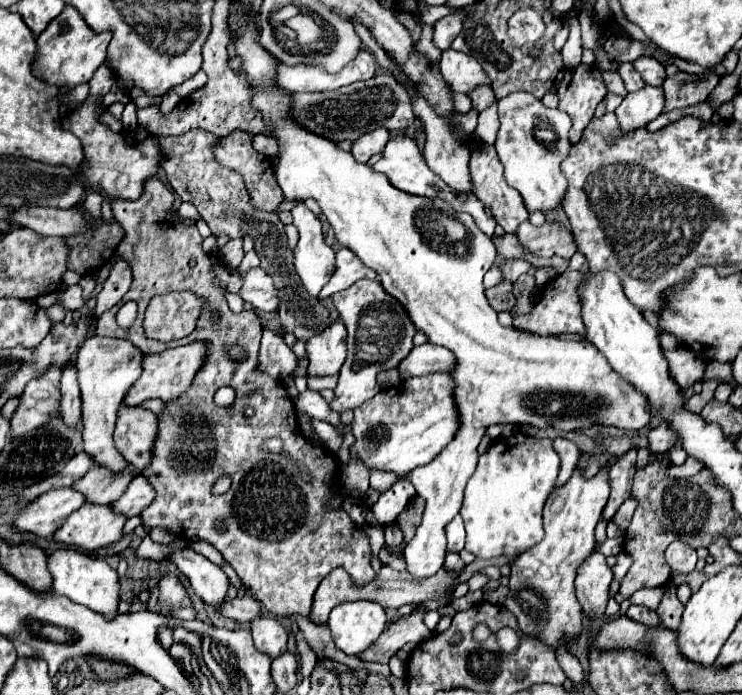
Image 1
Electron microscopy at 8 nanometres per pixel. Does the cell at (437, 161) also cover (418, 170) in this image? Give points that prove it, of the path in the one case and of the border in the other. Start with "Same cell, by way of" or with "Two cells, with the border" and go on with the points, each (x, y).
Two cells, with the border (422, 151), (428, 167), (436, 175), (439, 175), (446, 185), (452, 187), (459, 194), (473, 194)

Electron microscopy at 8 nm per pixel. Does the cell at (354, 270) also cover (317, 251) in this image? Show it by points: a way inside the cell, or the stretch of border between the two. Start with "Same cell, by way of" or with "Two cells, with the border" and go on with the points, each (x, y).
Two cells, with the border (317, 297), (322, 287), (326, 286), (326, 283), (330, 281), (336, 270), (336, 251)

